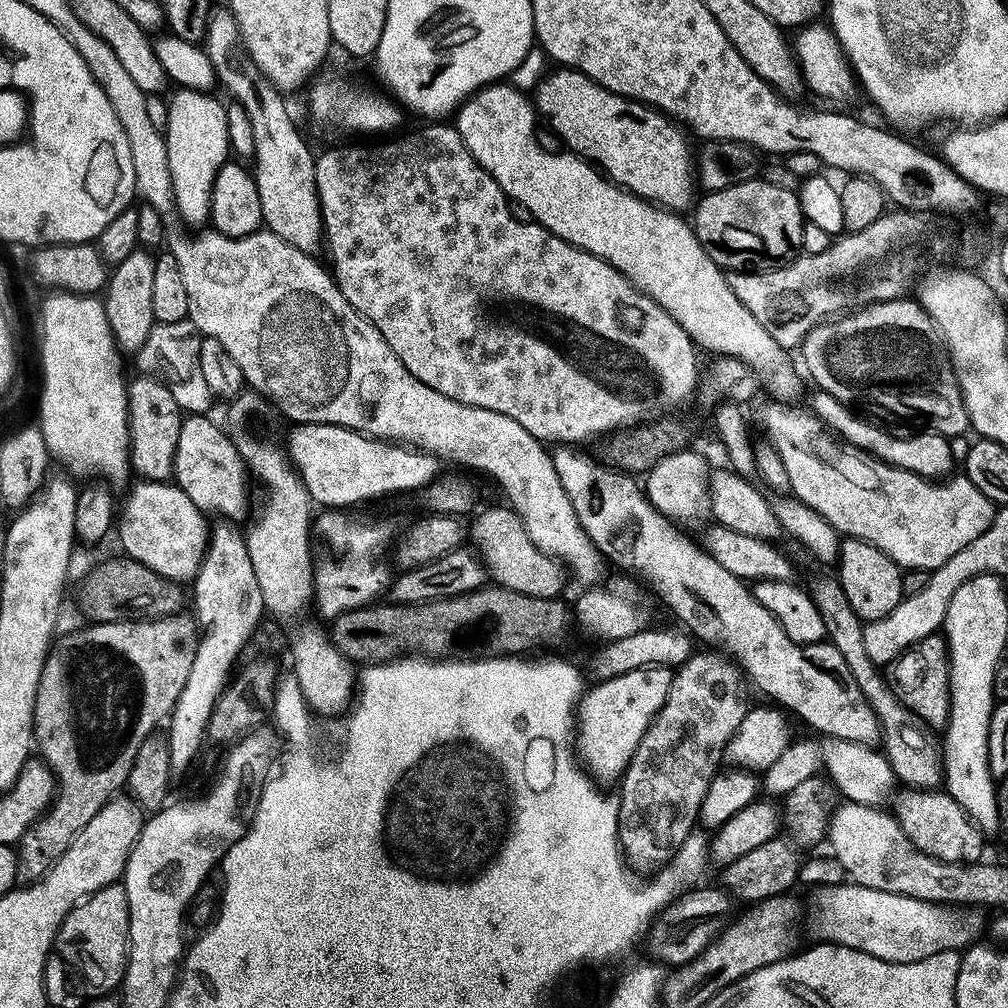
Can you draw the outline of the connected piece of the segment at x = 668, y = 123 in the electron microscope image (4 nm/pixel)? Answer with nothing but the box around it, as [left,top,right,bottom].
[534,66,694,214]

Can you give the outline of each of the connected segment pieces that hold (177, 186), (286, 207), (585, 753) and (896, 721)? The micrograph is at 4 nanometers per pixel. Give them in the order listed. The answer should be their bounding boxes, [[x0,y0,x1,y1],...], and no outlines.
[[163,87,230,226],[204,7,325,257],[574,667,673,785],[850,667,942,789]]

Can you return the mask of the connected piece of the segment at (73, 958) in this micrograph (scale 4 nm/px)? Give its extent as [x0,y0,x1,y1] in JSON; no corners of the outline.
[54,882,130,994]

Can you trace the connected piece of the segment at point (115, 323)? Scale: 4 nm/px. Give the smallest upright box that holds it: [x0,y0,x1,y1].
[103,250,156,354]

